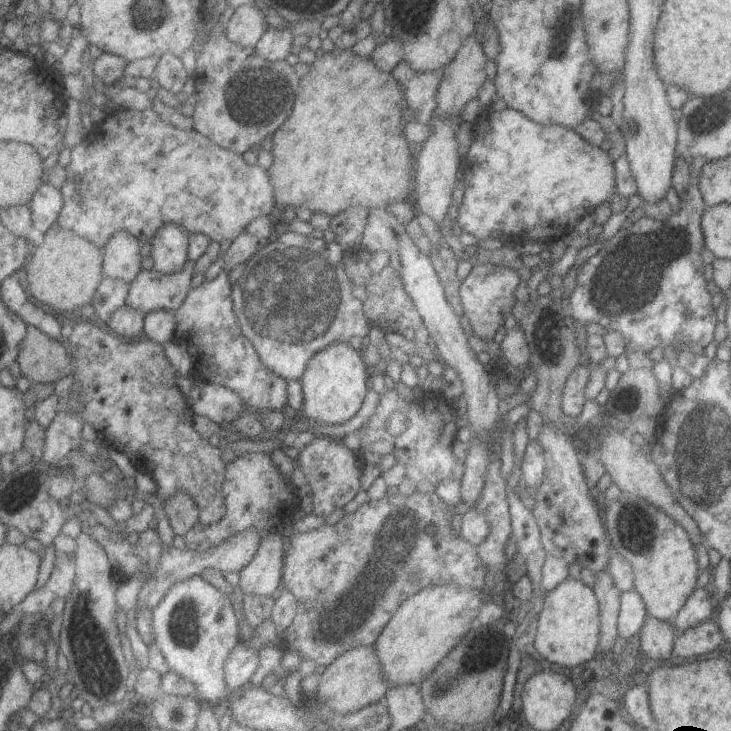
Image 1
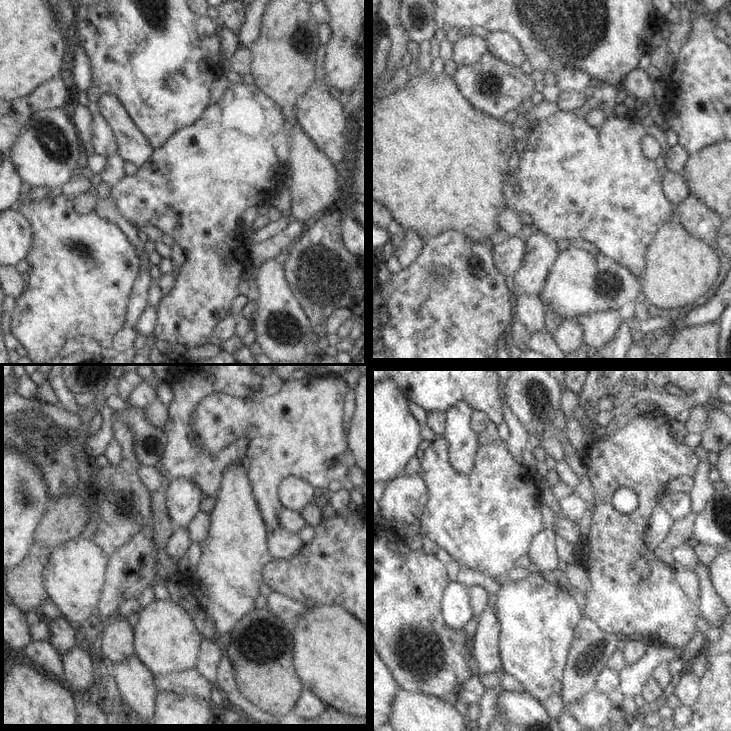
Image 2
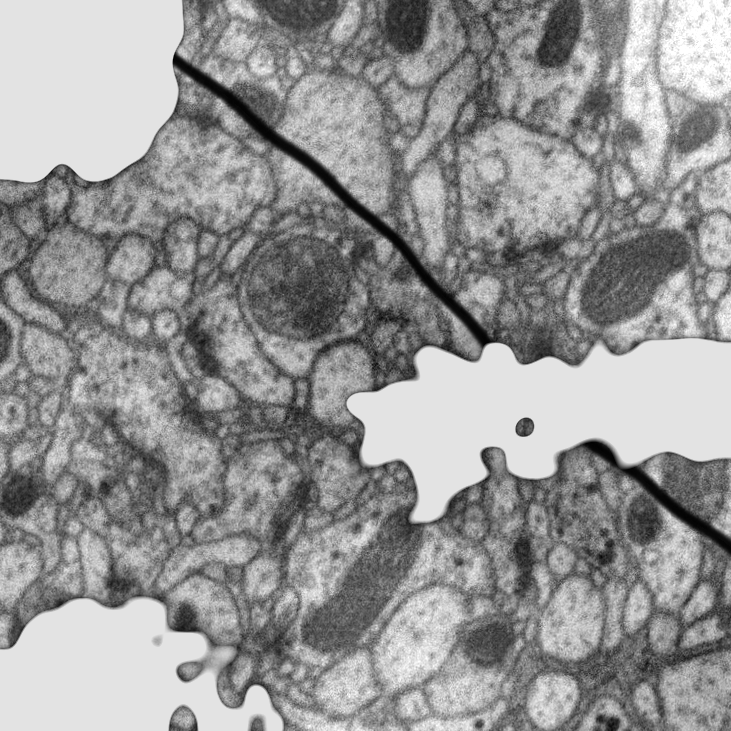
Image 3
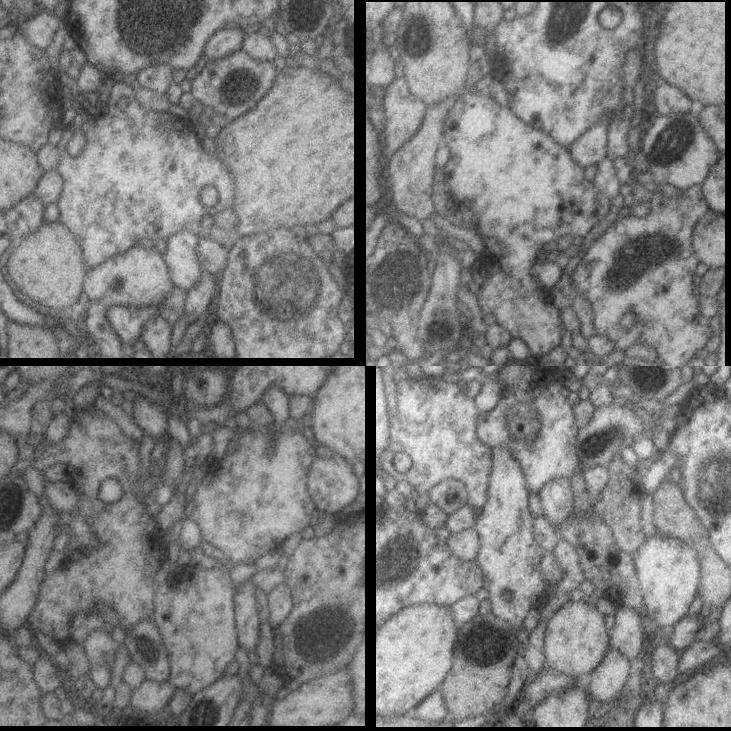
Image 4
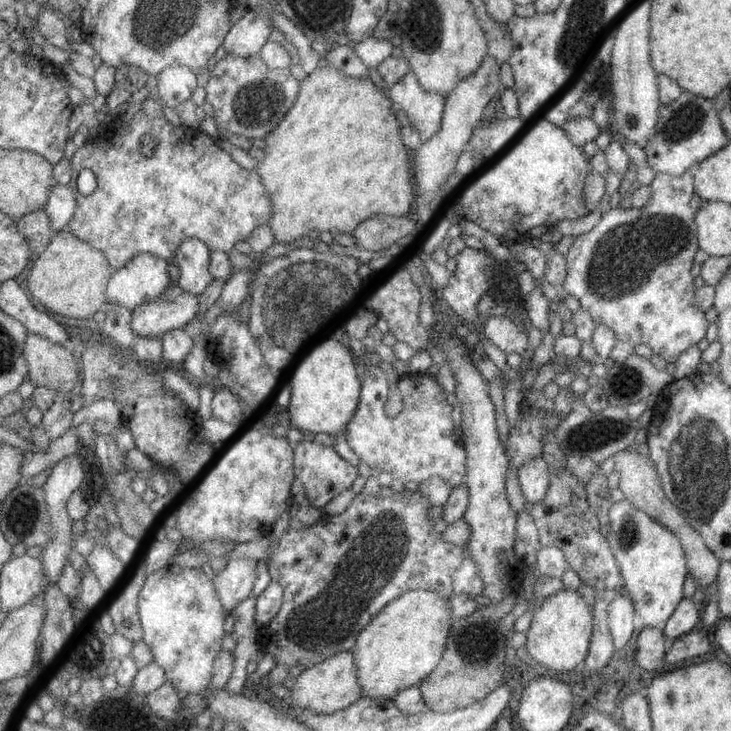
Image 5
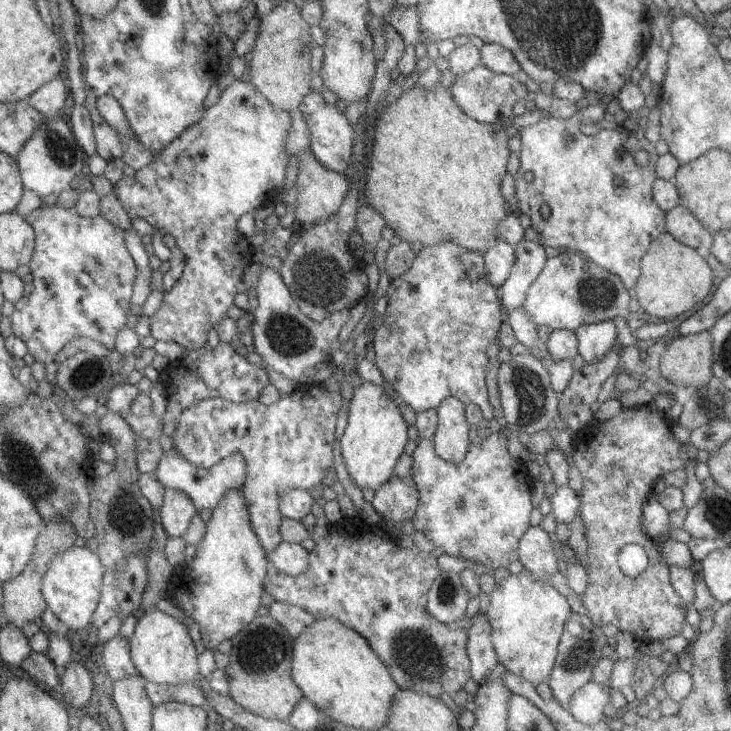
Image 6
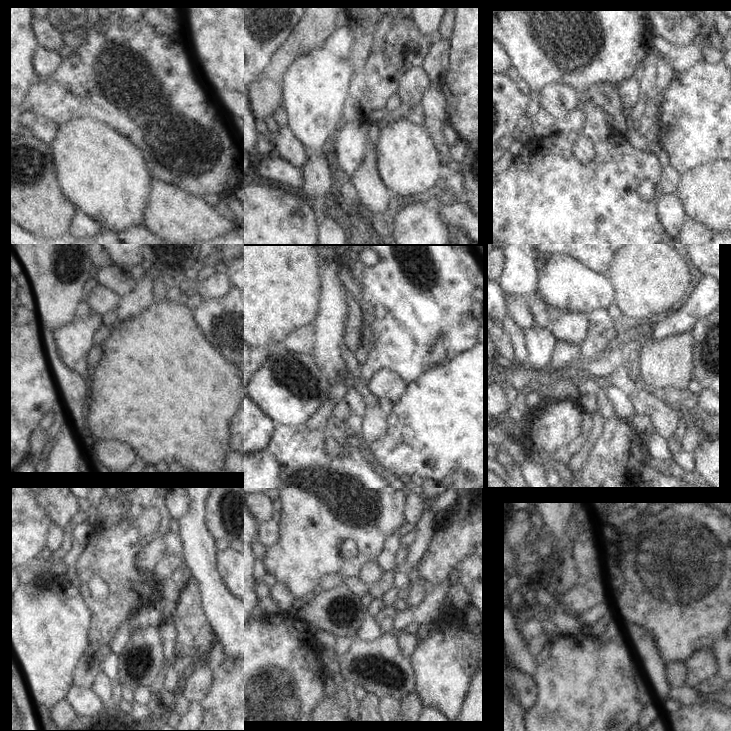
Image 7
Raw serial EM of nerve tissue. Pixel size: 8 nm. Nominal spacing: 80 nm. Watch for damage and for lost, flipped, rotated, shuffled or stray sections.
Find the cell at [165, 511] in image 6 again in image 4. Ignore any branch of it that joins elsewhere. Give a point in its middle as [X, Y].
[556, 496]

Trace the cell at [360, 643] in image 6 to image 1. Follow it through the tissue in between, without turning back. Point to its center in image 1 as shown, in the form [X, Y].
[425, 629]

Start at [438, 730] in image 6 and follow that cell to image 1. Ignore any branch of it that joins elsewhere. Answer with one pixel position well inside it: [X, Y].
[353, 682]

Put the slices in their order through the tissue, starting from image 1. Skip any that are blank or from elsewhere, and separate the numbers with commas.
1, 3, 5, 7, 4, 2, 6

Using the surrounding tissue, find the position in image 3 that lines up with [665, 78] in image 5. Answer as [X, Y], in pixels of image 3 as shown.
[674, 92]

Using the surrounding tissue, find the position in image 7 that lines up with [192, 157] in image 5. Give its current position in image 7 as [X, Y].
[541, 167]

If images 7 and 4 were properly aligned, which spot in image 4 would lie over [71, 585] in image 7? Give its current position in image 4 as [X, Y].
[170, 576]

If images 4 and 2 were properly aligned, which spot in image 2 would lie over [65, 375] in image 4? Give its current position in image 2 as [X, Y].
[672, 385]

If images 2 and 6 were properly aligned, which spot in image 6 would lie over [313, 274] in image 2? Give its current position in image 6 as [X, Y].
[315, 277]

